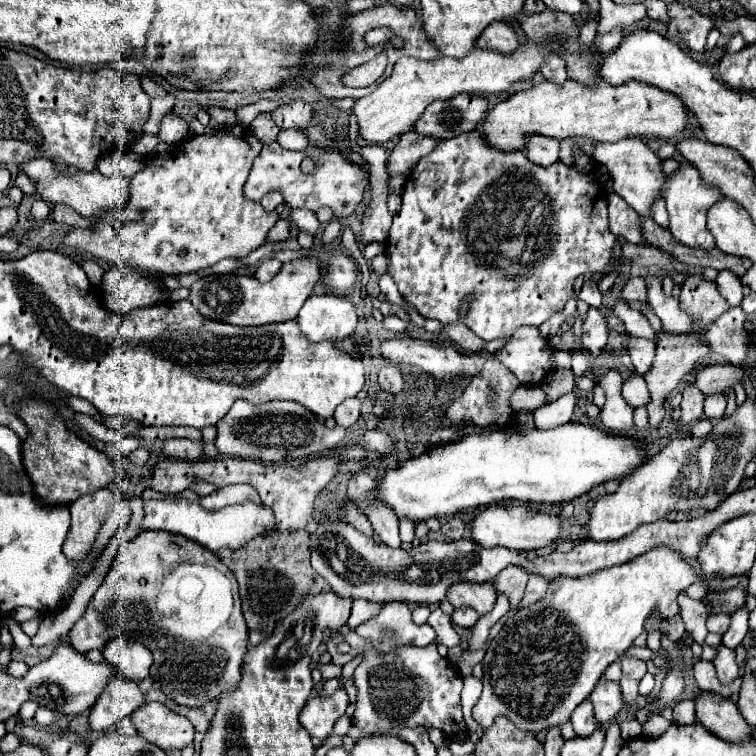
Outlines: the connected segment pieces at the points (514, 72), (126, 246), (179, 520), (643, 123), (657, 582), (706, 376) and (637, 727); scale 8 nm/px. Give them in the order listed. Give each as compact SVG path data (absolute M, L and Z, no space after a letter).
M526 40L510 56L496 54L492 50L474 50L460 60L450 56L438 56L436 60L418 60L402 56L394 64L392 76L388 76L374 92L355 102L353 111L358 122L358 136L368 144L386 144L388 140L408 132L416 124L416 118L424 114L424 108L434 100L448 100L458 92L504 92L510 88L510 84L532 78L540 70L544 56L548 52L556 52L558 46L558 42L536 44Z
M236 124L216 130L212 136L192 134L164 166L154 166L150 160L146 168L132 178L132 194L128 208L122 212L110 212L102 220L94 222L94 230L74 228L66 236L68 248L90 252L94 258L104 258L116 264L130 264L150 272L164 272L170 276L190 274L220 262L222 258L248 256L256 246L266 242L268 230L278 220L278 214L268 214L258 202L248 202L242 194L242 186L248 178L254 158L260 154L262 142L244 126Z
M168 496L162 500L146 500L144 512L146 514L142 520L142 530L166 530L166 532L184 534L186 538L202 544L212 552L216 552L220 546L228 546L228 548L244 546L248 538L256 538L256 534L266 534L268 530L276 530L272 512L268 512L264 504L254 504L254 502L226 506L222 510L210 512L204 510L198 502L190 502L178 496Z
M598 78L598 86L586 88L580 82L566 80L564 86L554 82L540 82L528 90L520 90L498 102L478 126L478 132L488 146L510 152L524 150L532 134L550 136L556 140L590 138L596 142L616 142L622 138L682 138L688 128L688 114L682 102L668 92L656 90L648 84L628 82L622 86L608 86Z
M668 546L588 576L550 580L546 596L508 618L492 640L482 662L484 690L474 704L474 720L488 728L496 716L506 716L530 732L568 722L580 700L590 696L606 666L634 644L648 614L658 608L662 618L676 616L678 594L692 582L698 582L698 574Z
M700 366L696 372L696 386L704 392L704 394L712 394L716 390L726 392L728 386L736 386L738 382L742 382L742 376L750 374L748 370L740 368L736 370L736 366Z
M626 719L620 723L620 732L625 740L633 739L641 736L642 726L637 719Z

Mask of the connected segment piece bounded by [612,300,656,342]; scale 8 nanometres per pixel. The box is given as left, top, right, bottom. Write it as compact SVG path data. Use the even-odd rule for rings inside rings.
M624 300L616 302L612 310L614 310L614 314L616 314L618 318L624 320L624 324L626 324L626 332L628 332L630 336L642 336L642 338L648 338L648 340L656 342L656 338L654 338L656 332L652 330L650 322L648 322L638 310L632 310Z

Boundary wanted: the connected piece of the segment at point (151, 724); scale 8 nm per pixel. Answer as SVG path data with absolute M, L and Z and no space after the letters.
M148 702L132 714L132 722L140 736L162 750L182 750L194 742L194 726L160 702Z

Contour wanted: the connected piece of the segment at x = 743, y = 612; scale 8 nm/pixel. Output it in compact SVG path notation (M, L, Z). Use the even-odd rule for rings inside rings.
M743 606L732 614L732 626L722 636L722 644L734 650L744 640L746 632L748 632L748 609Z

